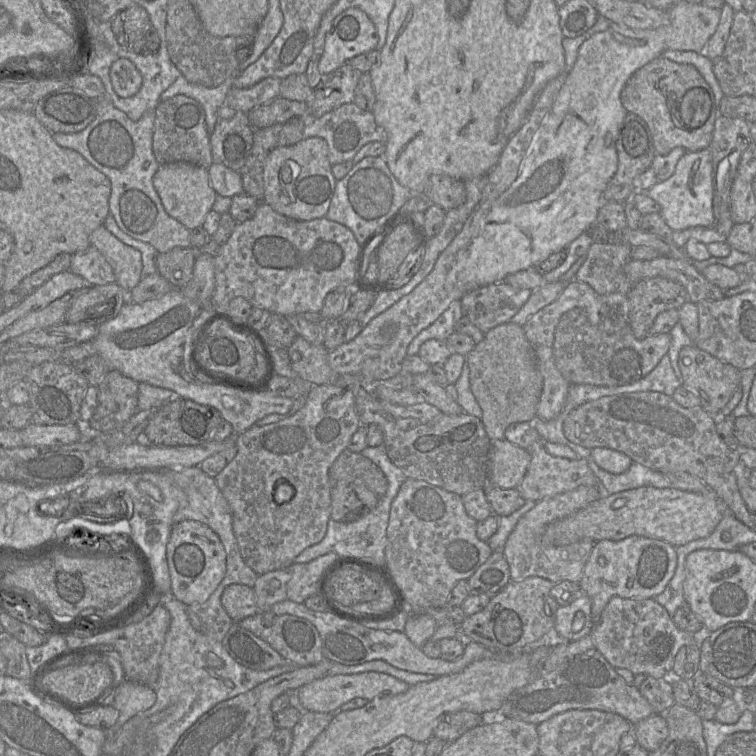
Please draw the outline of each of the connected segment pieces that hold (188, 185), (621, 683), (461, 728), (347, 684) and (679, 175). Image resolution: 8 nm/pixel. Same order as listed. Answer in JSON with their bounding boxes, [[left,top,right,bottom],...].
[[153,162,218,230],[497,635,654,725],[433,711,483,744],[296,672,410,715],[645,147,714,232]]

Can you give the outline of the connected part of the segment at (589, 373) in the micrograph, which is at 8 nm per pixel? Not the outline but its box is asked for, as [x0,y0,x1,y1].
[553,308,670,386]

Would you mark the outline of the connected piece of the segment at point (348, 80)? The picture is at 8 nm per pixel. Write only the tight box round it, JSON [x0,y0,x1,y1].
[305,54,362,117]

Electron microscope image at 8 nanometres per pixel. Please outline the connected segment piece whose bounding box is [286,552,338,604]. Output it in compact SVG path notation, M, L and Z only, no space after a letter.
M330 552L307 563L292 563L288 568L291 578L286 588L287 599L301 604L310 596L316 595L323 569L337 556L336 553Z

